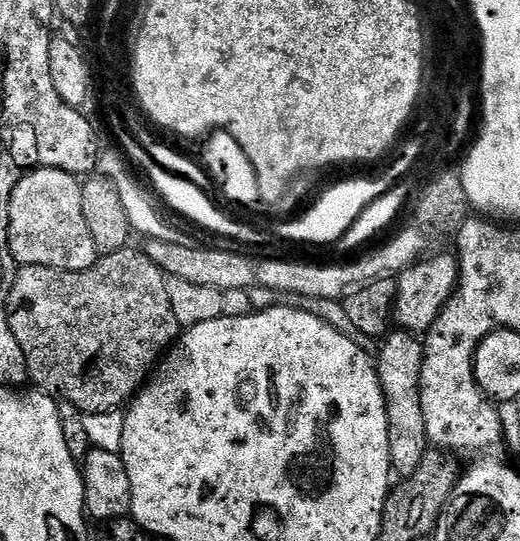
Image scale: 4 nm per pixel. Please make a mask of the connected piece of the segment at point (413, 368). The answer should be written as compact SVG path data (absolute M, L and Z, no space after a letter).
M393 331L380 342L381 355L376 358L377 374L381 380L383 399L387 407L387 427L391 439L391 459L394 470L401 475L412 475L426 460L425 452L431 449L427 427L423 419L423 403L421 402L421 372L423 371L424 344L408 331Z

